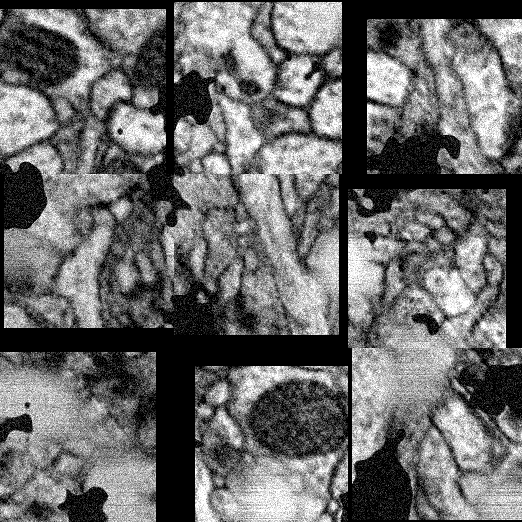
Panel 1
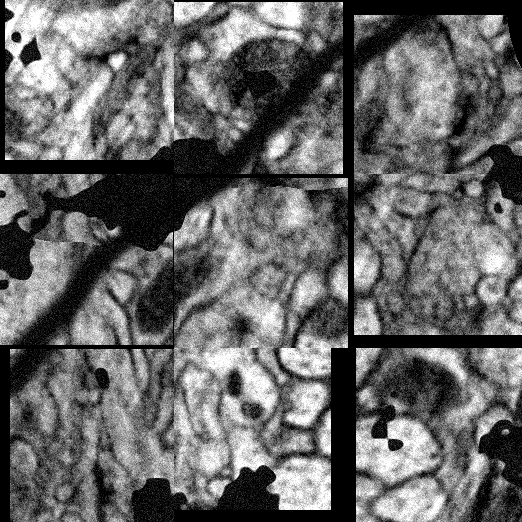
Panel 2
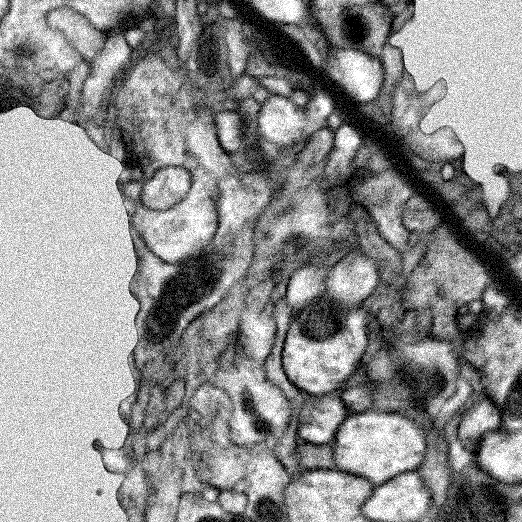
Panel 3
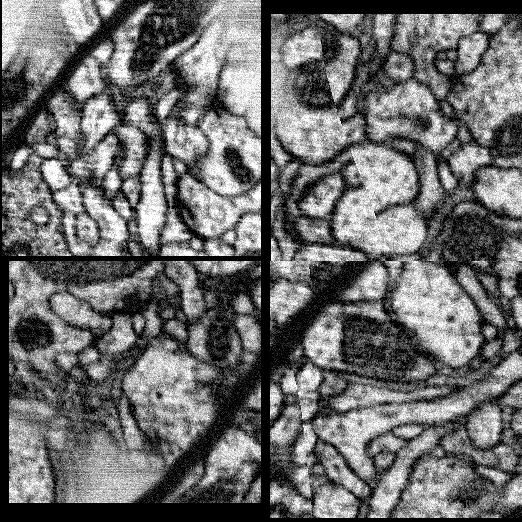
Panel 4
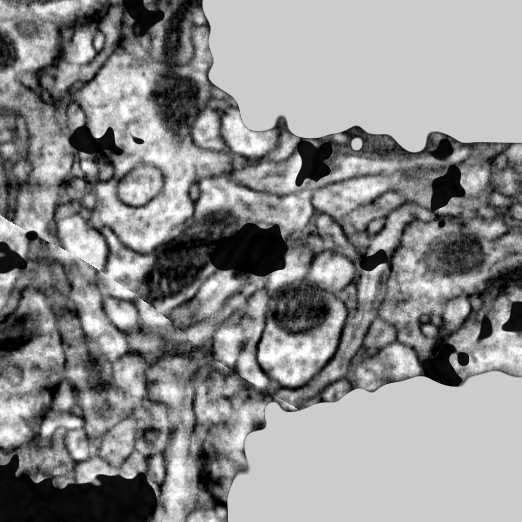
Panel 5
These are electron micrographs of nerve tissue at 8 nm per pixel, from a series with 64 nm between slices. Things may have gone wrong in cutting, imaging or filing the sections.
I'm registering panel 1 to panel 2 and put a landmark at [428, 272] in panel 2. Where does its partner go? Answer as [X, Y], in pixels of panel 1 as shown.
[395, 314]

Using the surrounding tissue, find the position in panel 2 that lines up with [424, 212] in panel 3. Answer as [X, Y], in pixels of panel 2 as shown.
[417, 196]

